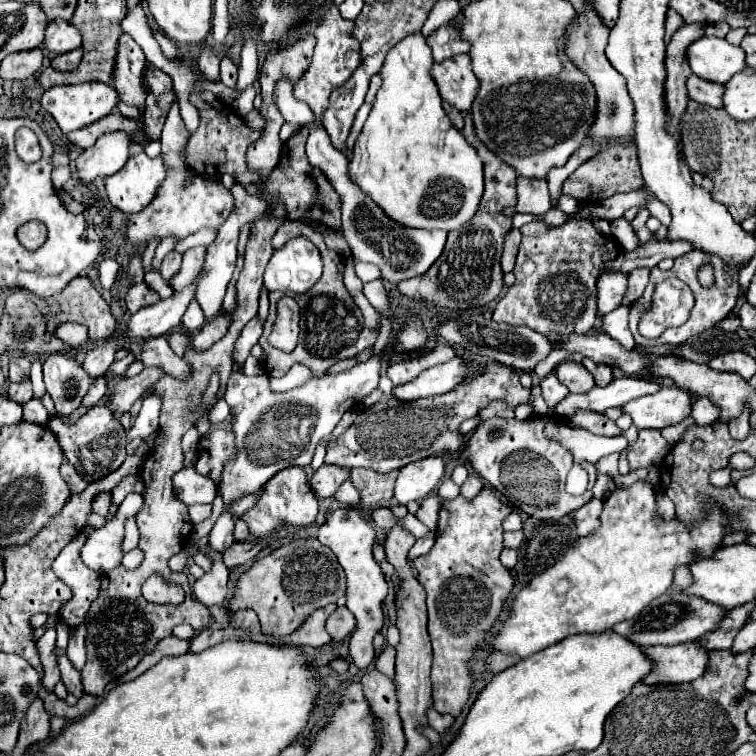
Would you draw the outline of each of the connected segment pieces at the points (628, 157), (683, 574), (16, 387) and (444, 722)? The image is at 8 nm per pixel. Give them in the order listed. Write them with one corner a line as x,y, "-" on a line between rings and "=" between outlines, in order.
616,140
570,174
570,178
564,182
564,194
572,196
576,200
594,204
599,200
620,194
620,192
638,190
640,186
644,186
644,182
642,182
642,174
640,174
640,166
638,166
636,146
=
678,568
674,572
674,586
678,590
686,590
688,586
692,586
692,574
690,574
690,568
=
24,378
24,382
10,382
8,398
12,398
18,404
28,402
32,398
32,382
30,382
30,378
=
434,708
428,710
428,724
430,724
440,736
444,736
446,728
450,728
452,722
454,722
454,718
450,718
448,714
438,714

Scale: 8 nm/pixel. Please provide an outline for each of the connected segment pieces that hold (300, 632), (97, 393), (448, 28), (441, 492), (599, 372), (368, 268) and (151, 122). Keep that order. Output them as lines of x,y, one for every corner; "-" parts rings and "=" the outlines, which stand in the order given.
328,604
316,612
312,612
302,626
298,626
292,634
284,636
282,644
290,644
290,646
324,646
328,644
332,638
326,632
326,620
328,616
336,610
336,604
=
100,378
100,380
88,390
88,394
84,396
84,400
82,400
82,408
84,408
84,410
94,408
94,406
100,402
100,398
102,398
104,394
106,394
106,380
=
460,12
456,18
452,18
450,22
446,22
444,26
440,26
438,30
434,30
428,36
428,44
430,44
432,52
434,52
434,60
436,62
470,50
470,42
460,38
460,30
458,28
462,24
464,24
464,14
=
444,480
440,486
438,486
438,496
444,498
444,500
452,500
460,494
460,488
452,482
452,480
=
584,358
582,364
584,364
584,368
588,368
590,374
594,376
596,386
608,386
608,384
614,380
612,368
608,368
608,366
604,366
604,364
596,364
596,362
588,360
588,358
=
356,262
356,274
362,282
370,282
370,280
376,280
380,278
380,270
372,264
364,264
364,262
=
162,94
162,96
146,96
146,110
144,113
144,124
150,132
150,136
154,136
154,140
160,138
160,130
162,130
162,120
168,112
168,104
172,102
172,94

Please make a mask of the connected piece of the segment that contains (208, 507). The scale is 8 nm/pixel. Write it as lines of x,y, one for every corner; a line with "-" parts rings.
194,504
194,506
190,506
190,520
192,520
192,524
198,524
198,522
202,522
202,520
206,520
208,516
212,514
212,504

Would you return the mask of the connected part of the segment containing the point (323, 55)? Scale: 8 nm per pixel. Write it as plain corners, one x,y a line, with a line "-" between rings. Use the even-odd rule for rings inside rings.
332,4
330,10
322,16
314,36
316,36
316,48
314,48
314,58
308,66
308,70
304,72
304,76
296,82
294,90
296,90
296,98
300,98
300,102
310,104
310,110
314,112
316,122
320,124
320,118
324,116
324,110
328,108
328,96
330,92
344,84
356,70
356,66
360,66
360,44
356,42
356,38
352,38
352,20
344,20
338,12
338,8

